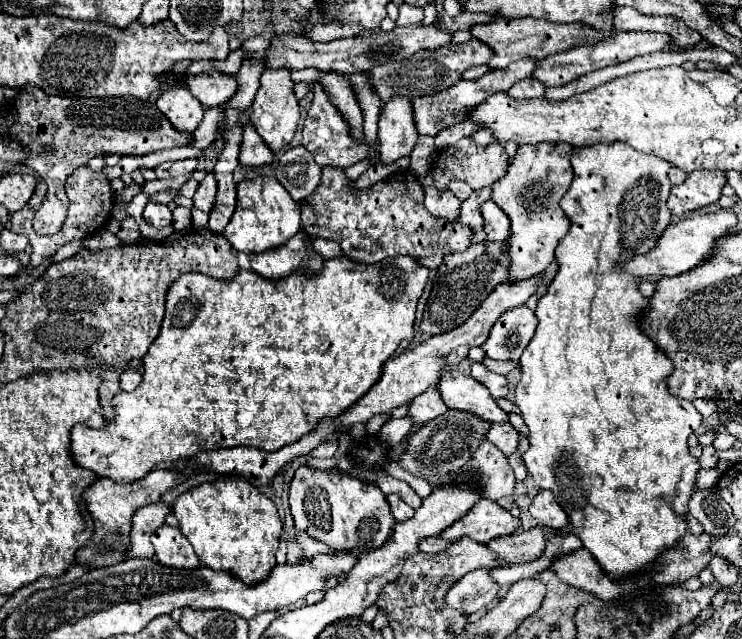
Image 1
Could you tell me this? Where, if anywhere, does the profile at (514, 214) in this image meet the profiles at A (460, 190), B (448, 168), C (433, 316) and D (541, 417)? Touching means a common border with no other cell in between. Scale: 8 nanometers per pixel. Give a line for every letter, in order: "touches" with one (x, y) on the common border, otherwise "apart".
A: apart
B: touches (502, 176)
C: touches (510, 259)
D: touches (562, 207)

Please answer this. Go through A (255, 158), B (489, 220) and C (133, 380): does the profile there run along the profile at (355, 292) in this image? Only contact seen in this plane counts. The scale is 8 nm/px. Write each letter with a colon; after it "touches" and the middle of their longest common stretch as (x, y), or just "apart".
A: apart
B: apart
C: touches (136, 386)

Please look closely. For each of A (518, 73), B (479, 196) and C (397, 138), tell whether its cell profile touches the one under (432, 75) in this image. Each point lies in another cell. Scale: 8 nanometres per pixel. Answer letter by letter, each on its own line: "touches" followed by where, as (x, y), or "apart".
A: touches (437, 91)
B: apart
C: touches (397, 95)

